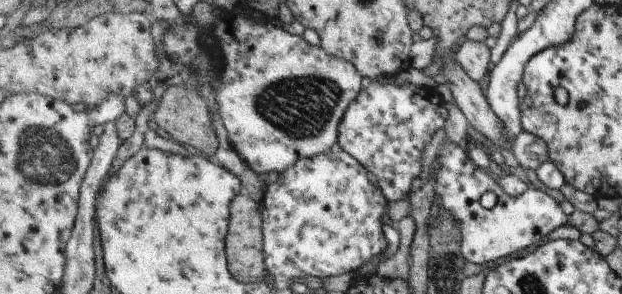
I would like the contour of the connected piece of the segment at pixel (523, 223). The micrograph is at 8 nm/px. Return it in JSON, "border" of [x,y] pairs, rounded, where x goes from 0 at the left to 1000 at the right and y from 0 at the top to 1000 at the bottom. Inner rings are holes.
{"border":[[[717,486],[704,503],[703,541],[704,571],[701,575],[701,670],[707,687],[712,721],[727,728],[728,745],[743,765],[743,827],[741,850],[749,888],[777,905],[796,895],[799,884],[809,884],[817,867],[825,867],[844,840],[862,833],[870,806],[883,799],[902,765],[912,765],[913,731],[902,711],[899,687],[892,684],[886,663],[867,639],[852,636],[839,667],[820,667],[805,629],[793,622],[793,602],[786,602],[777,571],[767,568],[762,548],[754,541],[754,520],[749,500],[740,486]],[[791,650],[799,663],[799,687],[793,707],[781,711],[773,697],[777,656]]]}

